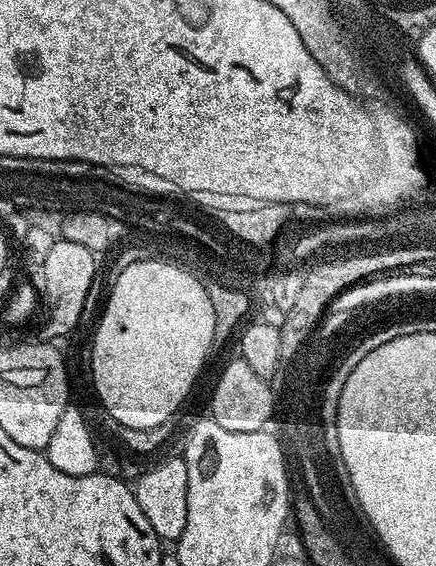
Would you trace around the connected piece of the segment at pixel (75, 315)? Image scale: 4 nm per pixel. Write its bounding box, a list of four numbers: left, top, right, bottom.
[32,239,96,343]

